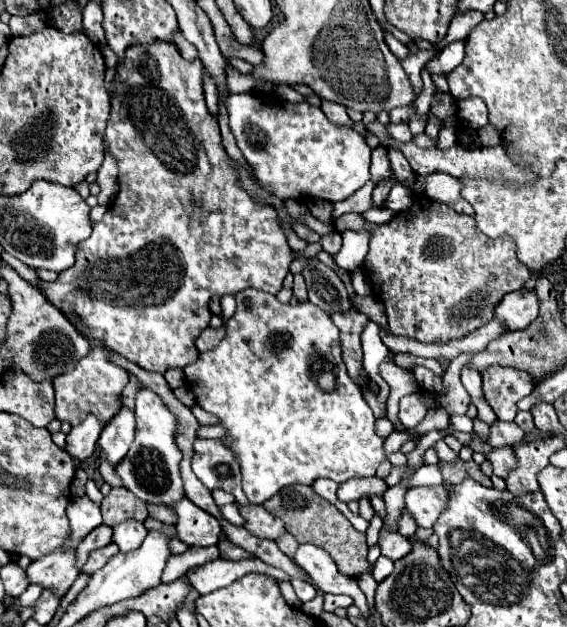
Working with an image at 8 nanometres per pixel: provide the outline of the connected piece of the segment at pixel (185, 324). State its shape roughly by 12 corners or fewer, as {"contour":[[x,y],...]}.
{"contour":[[133,45],[119,195],[45,299],[157,373],[209,299],[277,295],[291,247],[243,189],[201,59]]}

